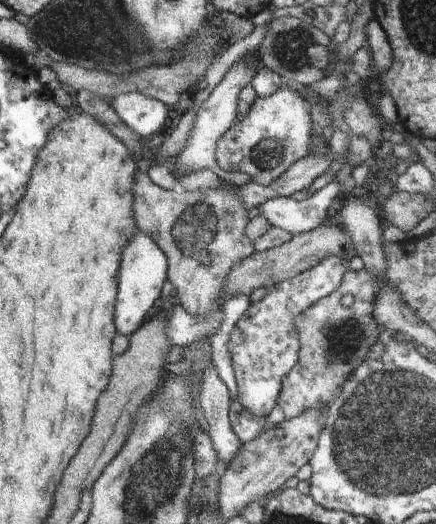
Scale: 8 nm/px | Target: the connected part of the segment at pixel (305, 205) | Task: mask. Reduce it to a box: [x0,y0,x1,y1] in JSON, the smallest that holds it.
[259,179,340,235]

